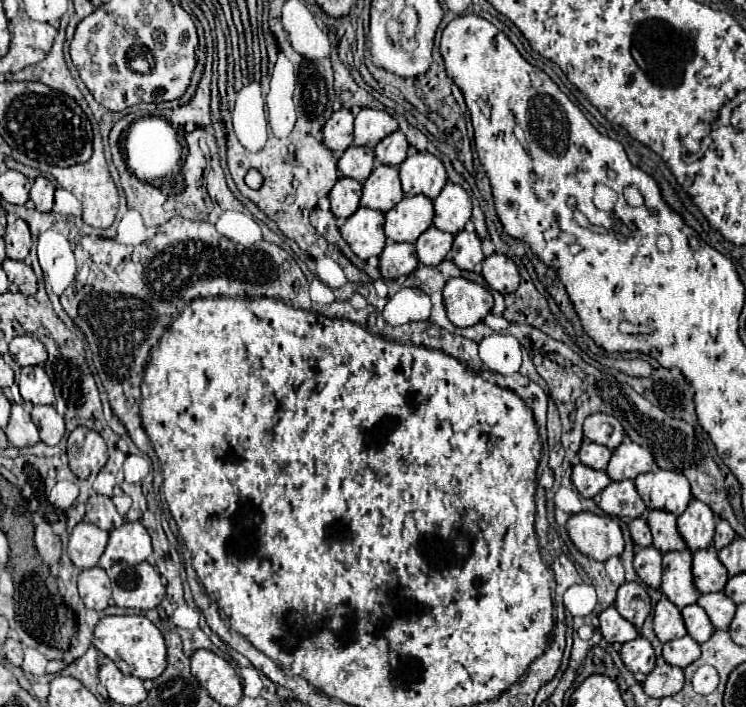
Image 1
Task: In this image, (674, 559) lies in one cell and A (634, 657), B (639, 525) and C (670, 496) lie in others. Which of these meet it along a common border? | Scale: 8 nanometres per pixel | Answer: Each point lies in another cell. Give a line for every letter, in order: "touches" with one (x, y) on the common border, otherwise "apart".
A: apart
B: apart
C: apart

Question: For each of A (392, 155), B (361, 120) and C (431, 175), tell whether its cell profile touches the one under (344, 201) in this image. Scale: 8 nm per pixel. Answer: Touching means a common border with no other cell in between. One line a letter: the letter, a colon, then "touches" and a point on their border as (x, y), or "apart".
A: apart
B: apart
C: apart

